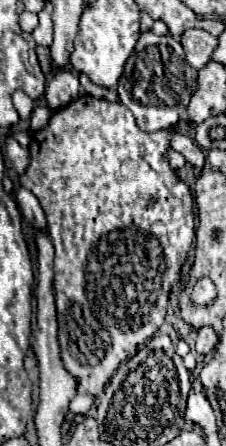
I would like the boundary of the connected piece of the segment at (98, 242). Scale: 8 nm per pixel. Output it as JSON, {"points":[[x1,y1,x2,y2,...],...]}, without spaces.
{"points":[[82,95,70,105,58,109,52,117,50,123,36,131,30,141,30,157,32,163,28,171,20,177,20,185,30,189,36,199,40,201,46,219,48,219,48,233,56,249,54,257,54,295,56,295,56,309,58,309,58,341,60,341,60,359,64,363,64,369,78,377,78,393,86,393,92,397,98,397,104,393,104,385,112,377,112,373,118,369,120,361,132,357,138,349,138,345,146,343,154,331,162,325,162,319,166,315,168,307,168,293,174,281,180,279,180,267,188,255,192,237,194,237,194,201,190,195,190,189,176,177,176,173,170,169,164,153,168,151,168,137,170,131,156,131,156,133,146,133,138,129,134,115,128,107,122,103,110,103,106,99,96,99,90,95]]}

